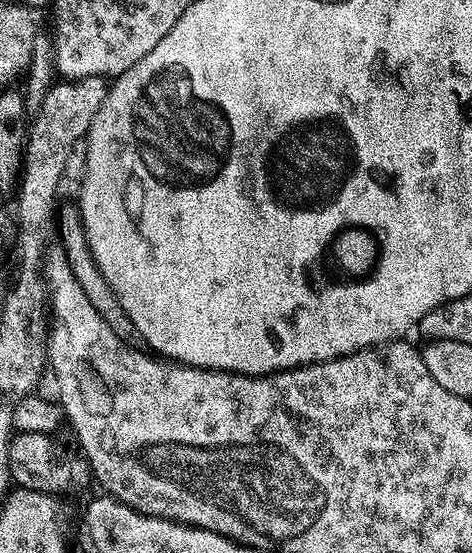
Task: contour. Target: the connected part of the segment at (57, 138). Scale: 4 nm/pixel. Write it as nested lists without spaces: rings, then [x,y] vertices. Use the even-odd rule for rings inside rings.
[[[82,78],[76,82],[67,80],[60,83],[54,83],[42,95],[41,110],[27,134],[27,140],[25,136],[23,158],[31,158],[31,152],[35,150],[53,160],[53,163],[63,164],[75,140],[86,135],[92,116],[103,102],[103,78]]]

